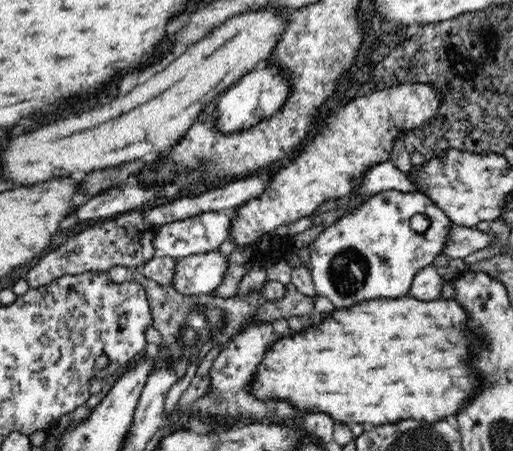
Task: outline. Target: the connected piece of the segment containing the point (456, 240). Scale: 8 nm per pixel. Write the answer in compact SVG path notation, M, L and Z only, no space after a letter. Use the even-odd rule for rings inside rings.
M456 226L451 229L451 237L444 253L449 258L461 258L462 260L482 249L487 249L497 242L497 237L492 231L481 232L477 228Z

